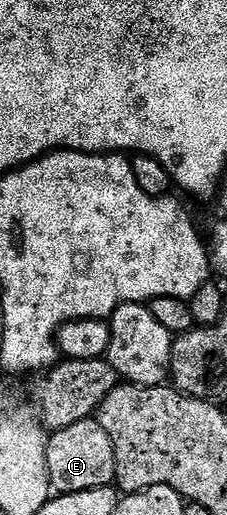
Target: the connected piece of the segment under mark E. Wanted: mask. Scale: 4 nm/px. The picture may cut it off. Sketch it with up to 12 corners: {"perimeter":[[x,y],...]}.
{"perimeter":[[95,418],[52,431],[59,494],[115,484],[113,442]]}

